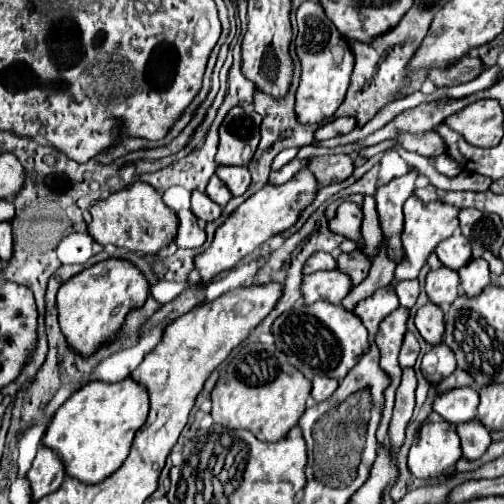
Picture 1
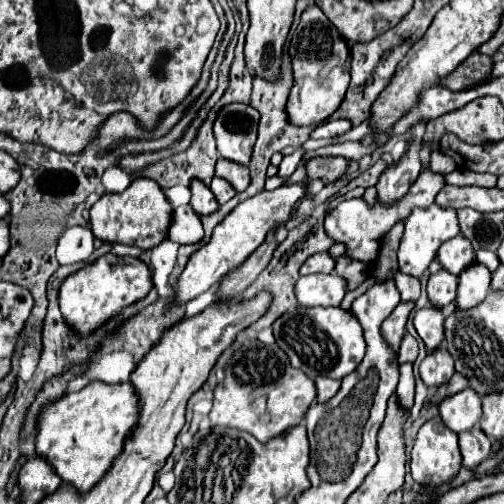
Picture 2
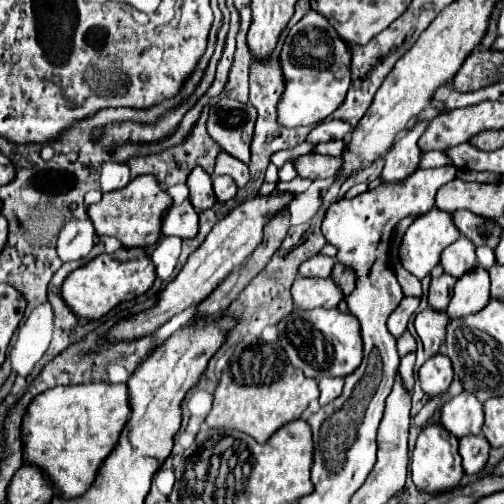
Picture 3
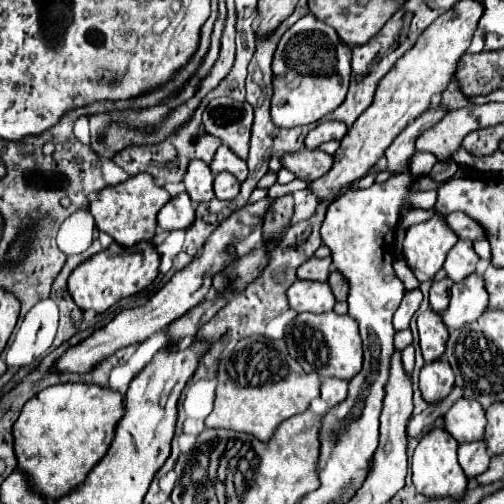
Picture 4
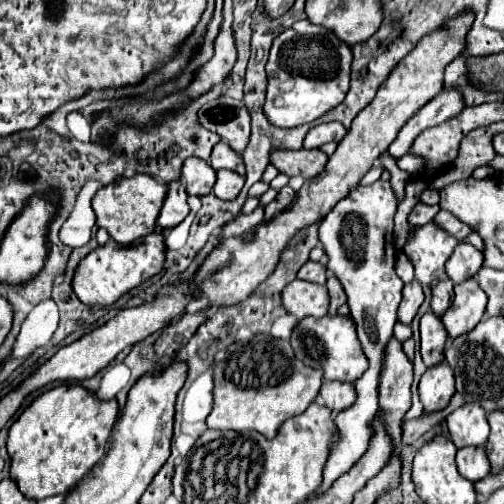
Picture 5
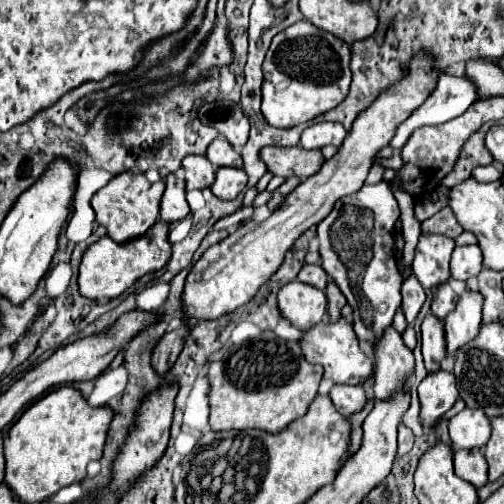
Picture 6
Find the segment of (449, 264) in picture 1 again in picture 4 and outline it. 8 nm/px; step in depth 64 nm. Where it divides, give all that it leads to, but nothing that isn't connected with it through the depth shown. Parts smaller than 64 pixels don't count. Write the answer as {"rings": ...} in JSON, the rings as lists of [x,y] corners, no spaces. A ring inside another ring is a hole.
{"rings":[[[458,240],[456,246],[446,256],[444,270],[446,270],[448,278],[452,278],[454,282],[460,282],[476,270],[478,260],[480,260],[480,256],[474,252],[472,242],[470,240]]]}

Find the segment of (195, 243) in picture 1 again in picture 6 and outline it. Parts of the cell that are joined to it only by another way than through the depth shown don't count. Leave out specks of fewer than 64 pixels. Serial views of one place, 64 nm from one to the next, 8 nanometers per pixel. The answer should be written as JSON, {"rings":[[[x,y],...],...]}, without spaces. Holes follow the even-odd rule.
{"rings":[[[168,174],[164,182],[166,182],[166,190],[160,202],[160,220],[164,222],[182,220],[190,212],[184,194],[184,180],[176,178],[176,174]]]}

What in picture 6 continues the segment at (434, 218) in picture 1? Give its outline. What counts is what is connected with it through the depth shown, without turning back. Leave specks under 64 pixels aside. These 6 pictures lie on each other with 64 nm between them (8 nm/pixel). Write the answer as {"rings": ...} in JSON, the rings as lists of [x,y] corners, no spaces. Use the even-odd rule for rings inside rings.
{"rings":[[[420,236],[416,246],[416,256],[412,262],[412,272],[420,284],[428,290],[436,290],[440,284],[450,280],[450,254],[454,250],[454,240],[446,236]]]}

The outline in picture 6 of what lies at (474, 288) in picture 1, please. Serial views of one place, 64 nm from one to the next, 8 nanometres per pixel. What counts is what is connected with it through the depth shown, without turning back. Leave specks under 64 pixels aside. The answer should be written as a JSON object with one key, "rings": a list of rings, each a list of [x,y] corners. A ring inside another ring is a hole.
{"rings":[[[464,290],[458,298],[458,306],[452,316],[444,320],[446,328],[446,344],[448,356],[456,356],[464,344],[472,342],[478,336],[480,322],[482,322],[482,294],[478,290]]]}

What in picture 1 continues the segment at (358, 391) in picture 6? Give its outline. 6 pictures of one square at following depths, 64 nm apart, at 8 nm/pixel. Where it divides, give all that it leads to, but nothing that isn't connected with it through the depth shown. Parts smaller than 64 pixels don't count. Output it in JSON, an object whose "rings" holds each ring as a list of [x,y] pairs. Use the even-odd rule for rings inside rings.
{"rings":[[[316,376],[316,378],[312,380],[312,398],[314,398],[316,402],[328,400],[328,396],[332,396],[332,392],[334,392],[336,388],[338,388],[338,380]]]}

